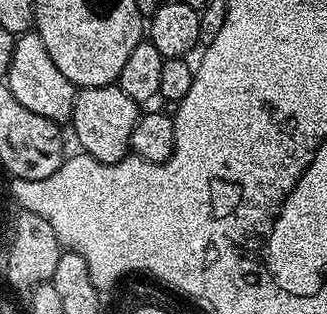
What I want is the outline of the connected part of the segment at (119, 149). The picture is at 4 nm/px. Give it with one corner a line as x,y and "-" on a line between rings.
114,85
77,89
71,129
77,135
82,153
104,164
114,164
130,155
131,134
137,125
139,106
123,90

